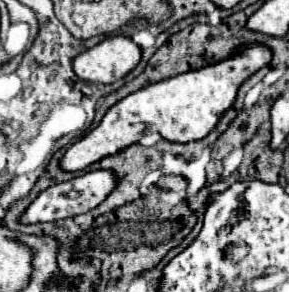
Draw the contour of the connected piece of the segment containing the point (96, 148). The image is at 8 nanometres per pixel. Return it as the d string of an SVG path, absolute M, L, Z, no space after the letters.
M247 42L239 46L239 52L231 54L225 60L177 74L173 78L149 84L147 88L129 94L127 98L119 100L115 106L109 108L109 112L103 116L101 124L95 130L85 134L65 152L61 160L61 168L67 172L85 170L91 164L99 162L101 158L113 156L137 144L141 136L147 134L149 130L161 134L163 140L179 142L179 144L205 138L209 132L217 128L221 116L233 106L241 84L249 76L253 76L259 68L271 64L271 58L273 52L269 46L261 42Z

